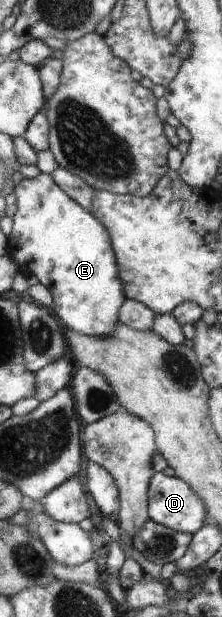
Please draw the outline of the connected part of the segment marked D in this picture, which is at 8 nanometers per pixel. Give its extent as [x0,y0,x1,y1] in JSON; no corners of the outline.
[148,472,206,535]

